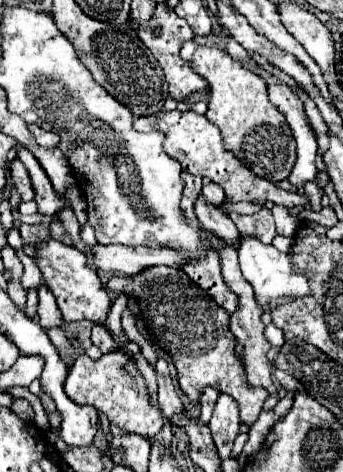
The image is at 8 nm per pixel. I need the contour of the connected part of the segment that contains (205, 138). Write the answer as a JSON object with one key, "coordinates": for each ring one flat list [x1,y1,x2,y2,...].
{"coordinates":[[161,111,157,117,143,117,139,119,139,131,161,131,165,133,165,151,177,159,183,167,183,171,193,173,193,175,201,175,201,177,209,177,213,183,221,185,225,189,225,195,231,201,271,201,275,205,283,205,287,209,297,207,297,205,305,205,309,199,295,193,295,191,283,191,279,189,275,183,257,177,251,169,247,169,233,153,223,149,223,141,221,141,221,133,219,129,205,117,205,115,197,115,193,111]]}

